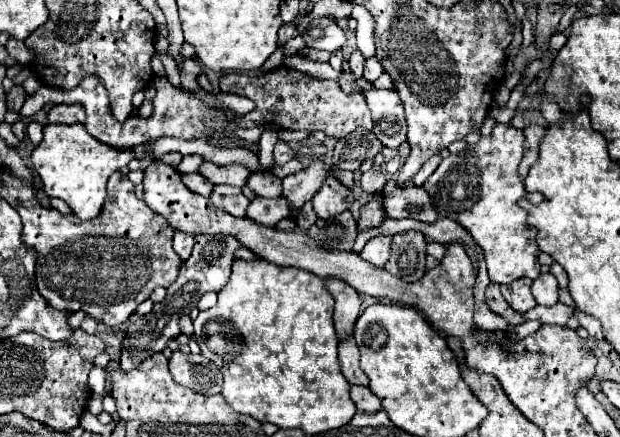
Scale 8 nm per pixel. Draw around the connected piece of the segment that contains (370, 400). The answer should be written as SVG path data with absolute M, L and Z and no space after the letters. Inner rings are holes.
M352 385L350 387L350 397L356 403L358 413L376 413L376 411L382 409L380 399L366 385Z

